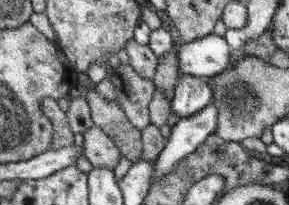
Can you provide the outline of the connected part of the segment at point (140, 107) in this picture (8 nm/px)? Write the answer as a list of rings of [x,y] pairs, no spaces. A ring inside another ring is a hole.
[[[119,64],[117,68],[111,68],[111,70],[113,74],[111,76],[107,74],[107,78],[115,86],[113,100],[119,104],[119,108],[135,128],[145,130],[151,124],[149,102],[153,100],[155,82],[135,74],[135,70],[129,64]]]

